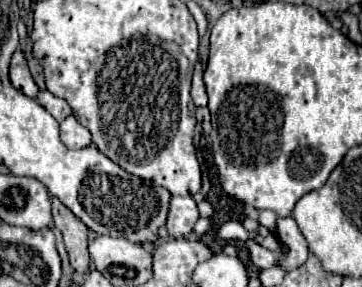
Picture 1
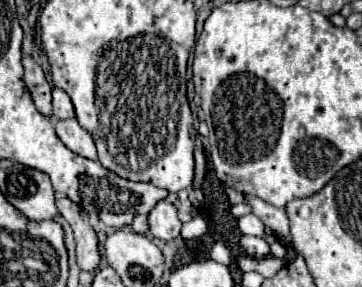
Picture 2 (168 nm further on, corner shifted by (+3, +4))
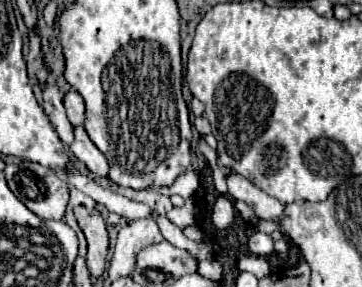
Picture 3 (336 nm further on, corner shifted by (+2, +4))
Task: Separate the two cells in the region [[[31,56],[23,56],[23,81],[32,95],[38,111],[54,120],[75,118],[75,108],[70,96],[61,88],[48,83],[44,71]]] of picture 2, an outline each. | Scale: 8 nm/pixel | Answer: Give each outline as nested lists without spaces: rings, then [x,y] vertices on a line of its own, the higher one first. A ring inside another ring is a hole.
[[[23,56],[23,81],[32,95],[38,111],[45,117],[53,119],[52,91],[53,86],[48,83],[44,71],[31,56]]]
[[[53,88],[52,98],[54,120],[75,118],[75,108],[66,91],[61,88]]]

